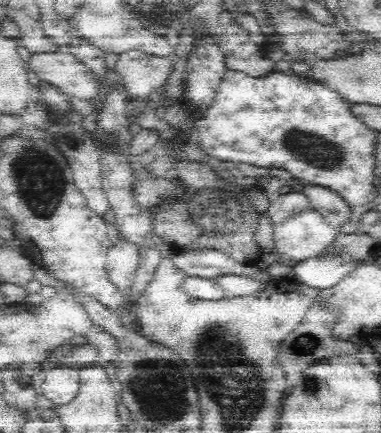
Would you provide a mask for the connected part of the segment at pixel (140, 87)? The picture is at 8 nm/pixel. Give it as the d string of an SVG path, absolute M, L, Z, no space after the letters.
M132 50L118 55L116 72L120 77L120 85L130 100L147 100L152 92L158 92L161 87L168 83L171 74L175 72L175 64L171 56L165 58L154 57L140 50Z

